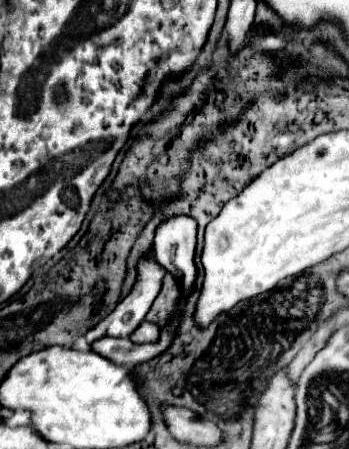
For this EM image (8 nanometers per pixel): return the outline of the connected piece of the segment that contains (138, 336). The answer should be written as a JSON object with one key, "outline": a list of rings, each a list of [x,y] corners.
{"outline":[[[144,321],[140,323],[140,327],[130,335],[132,343],[152,343],[156,341],[160,335],[160,327],[156,323],[150,323],[150,321]]]}

